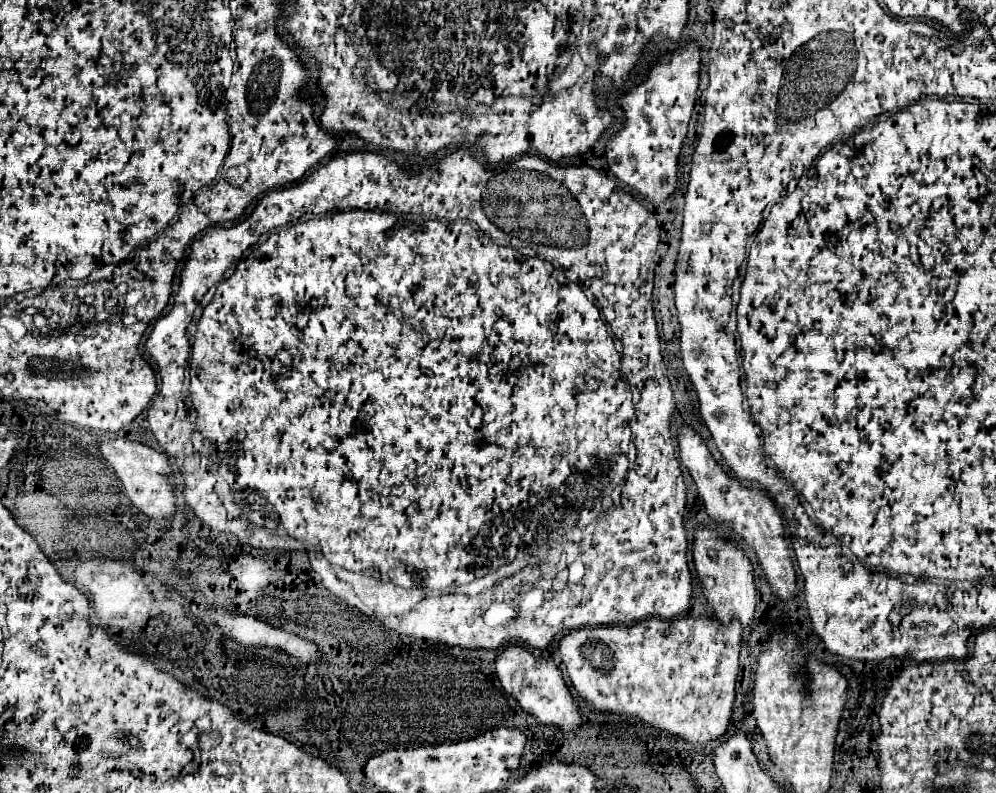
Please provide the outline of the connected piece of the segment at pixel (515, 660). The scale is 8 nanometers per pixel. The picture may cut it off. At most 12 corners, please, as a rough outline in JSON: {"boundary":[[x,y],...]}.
{"boundary":[[517,644],[495,658],[507,694],[539,722],[581,716],[561,670]]}

